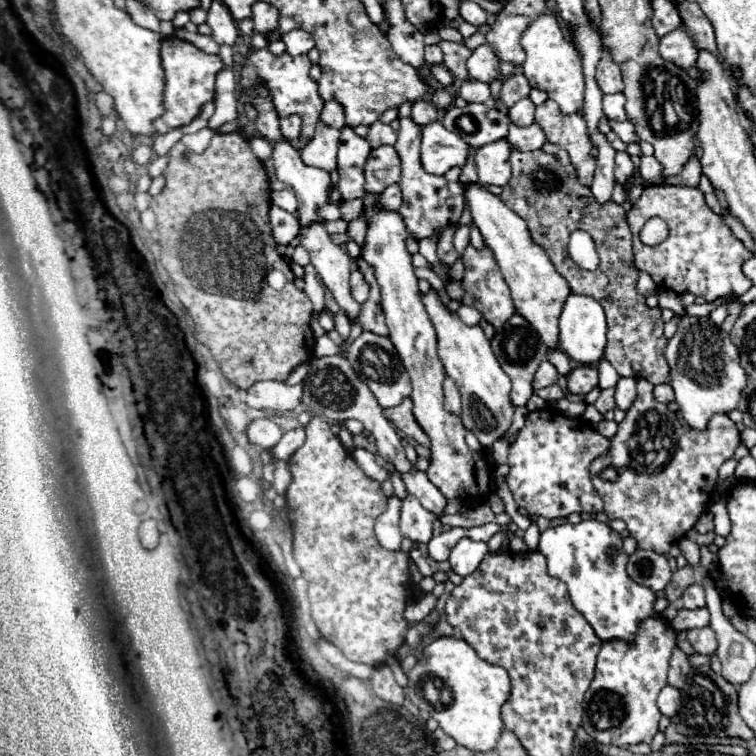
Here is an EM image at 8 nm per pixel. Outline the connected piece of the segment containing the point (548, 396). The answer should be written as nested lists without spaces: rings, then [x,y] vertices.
[[[555,383],[555,385],[549,385],[549,387],[545,387],[545,389],[541,389],[541,391],[537,391],[537,395],[541,397],[541,399],[545,399],[545,401],[559,401],[561,397],[565,397],[565,391]]]

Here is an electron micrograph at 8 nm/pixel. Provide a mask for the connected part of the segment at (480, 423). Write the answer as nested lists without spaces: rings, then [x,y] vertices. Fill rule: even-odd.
[[[435,289],[421,293],[421,301],[437,331],[439,359],[443,361],[447,375],[457,383],[457,387],[461,391],[461,399],[463,399],[461,419],[463,419],[465,427],[477,435],[477,439],[483,447],[491,447],[495,439],[505,437],[505,433],[511,425],[511,419],[513,419],[513,405],[509,401],[511,381],[503,373],[501,365],[497,363],[497,359],[491,351],[491,343],[479,325],[475,325],[475,327],[463,325],[459,315],[449,311],[449,307],[441,301],[441,297]],[[465,341],[467,341],[467,351],[461,351],[461,349],[465,349]]]

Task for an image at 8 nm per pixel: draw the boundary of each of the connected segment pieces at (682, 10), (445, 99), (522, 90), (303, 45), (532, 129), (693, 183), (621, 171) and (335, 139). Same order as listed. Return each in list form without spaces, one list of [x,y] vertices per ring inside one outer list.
[[[683,1],[677,5],[677,9],[679,9],[679,15],[685,19],[685,29],[695,37],[695,45],[707,47],[709,51],[719,55],[719,51],[715,47],[713,27],[711,27],[709,19],[705,17],[705,13],[701,11],[701,7],[697,3]]]
[[[441,91],[433,93],[433,97],[431,97],[433,105],[439,107],[439,109],[447,109],[447,107],[451,107],[451,105],[453,105],[453,99],[455,99],[453,93],[441,93]]]
[[[515,73],[515,75],[509,75],[505,81],[503,81],[503,89],[501,89],[501,101],[507,109],[511,109],[519,99],[527,97],[531,91],[527,79],[521,75],[521,73]]]
[[[295,29],[295,31],[287,33],[287,35],[283,35],[281,39],[283,39],[283,43],[287,45],[287,53],[291,53],[291,55],[309,53],[309,49],[313,49],[313,47],[315,47],[311,33],[301,31],[301,29]]]
[[[533,123],[533,125],[529,125],[529,127],[511,125],[511,127],[509,127],[509,135],[505,137],[505,141],[509,143],[511,149],[535,151],[535,149],[541,149],[547,139],[545,139],[545,133]]]
[[[693,157],[689,159],[689,163],[683,167],[683,171],[675,177],[667,177],[665,181],[659,181],[659,185],[683,185],[683,187],[697,187],[699,185],[699,177],[701,177],[701,165],[699,161]]]
[[[619,151],[619,153],[615,155],[615,181],[617,181],[619,185],[627,187],[627,181],[633,177],[633,173],[635,173],[635,165],[633,165],[629,153]]]
[[[317,123],[315,135],[301,149],[301,159],[305,161],[305,165],[331,173],[337,167],[337,145],[339,145],[339,131],[323,123]]]

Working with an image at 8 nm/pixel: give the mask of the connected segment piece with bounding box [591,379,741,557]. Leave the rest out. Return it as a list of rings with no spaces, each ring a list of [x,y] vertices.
[[[637,379],[637,397],[631,409],[627,409],[625,419],[619,423],[619,431],[611,439],[609,451],[591,463],[591,481],[605,503],[607,517],[625,521],[639,549],[649,549],[669,557],[671,545],[681,541],[687,531],[695,527],[697,519],[709,509],[717,471],[723,461],[733,457],[739,443],[739,431],[727,415],[719,413],[719,417],[711,417],[707,429],[703,431],[685,427],[677,415],[667,409],[667,405],[655,401],[653,385],[647,379]]]

